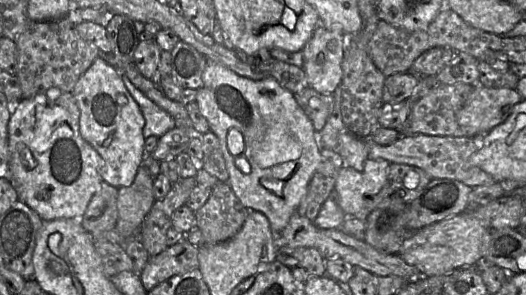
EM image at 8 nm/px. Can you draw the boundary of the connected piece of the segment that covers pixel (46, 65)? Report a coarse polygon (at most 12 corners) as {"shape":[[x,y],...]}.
{"shape":[[67,18],[34,22],[17,38],[23,99],[73,92],[103,53]]}

